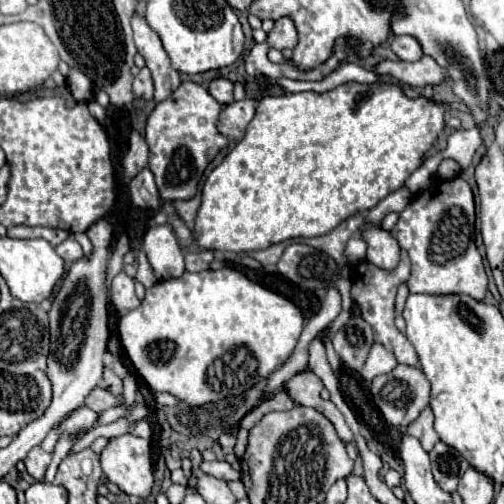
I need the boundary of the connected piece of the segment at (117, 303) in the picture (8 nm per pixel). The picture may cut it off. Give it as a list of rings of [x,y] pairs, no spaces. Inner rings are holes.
[[[125,272],[117,274],[111,282],[111,302],[119,312],[129,312],[141,304],[135,296],[133,278],[129,278]]]

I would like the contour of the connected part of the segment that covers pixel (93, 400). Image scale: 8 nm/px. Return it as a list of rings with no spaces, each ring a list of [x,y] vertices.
[[[101,386],[93,388],[93,390],[89,392],[87,400],[85,400],[85,406],[91,408],[91,410],[95,410],[97,414],[103,414],[107,408],[111,408],[111,406],[115,406],[115,404],[117,404],[117,398],[111,396],[111,392],[105,390],[105,388],[101,388]]]

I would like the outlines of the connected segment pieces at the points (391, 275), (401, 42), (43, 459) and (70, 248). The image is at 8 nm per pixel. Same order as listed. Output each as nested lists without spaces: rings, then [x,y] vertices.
[[[401,252],[401,262],[395,270],[391,272],[385,272],[369,262],[357,266],[357,270],[353,272],[353,300],[357,302],[359,310],[361,310],[361,316],[363,320],[373,328],[373,334],[375,334],[375,340],[381,342],[387,350],[391,350],[397,358],[399,364],[407,364],[407,366],[419,366],[419,358],[417,358],[417,352],[415,348],[411,346],[411,342],[395,328],[395,296],[397,296],[397,286],[401,282],[405,282],[409,278],[411,273],[411,262],[407,252]]]
[[[395,36],[393,42],[391,42],[391,50],[401,58],[401,60],[407,60],[407,62],[413,62],[417,58],[421,58],[421,46],[417,46],[417,40],[415,38],[409,38],[409,36]]]
[[[35,446],[35,448],[27,454],[27,458],[25,458],[27,474],[29,474],[31,478],[35,478],[35,480],[43,480],[49,462],[51,462],[51,454],[45,452],[41,446]]]
[[[69,236],[65,242],[61,242],[57,246],[57,254],[67,262],[77,262],[79,258],[83,258],[83,250],[81,250],[79,242],[73,236]]]

